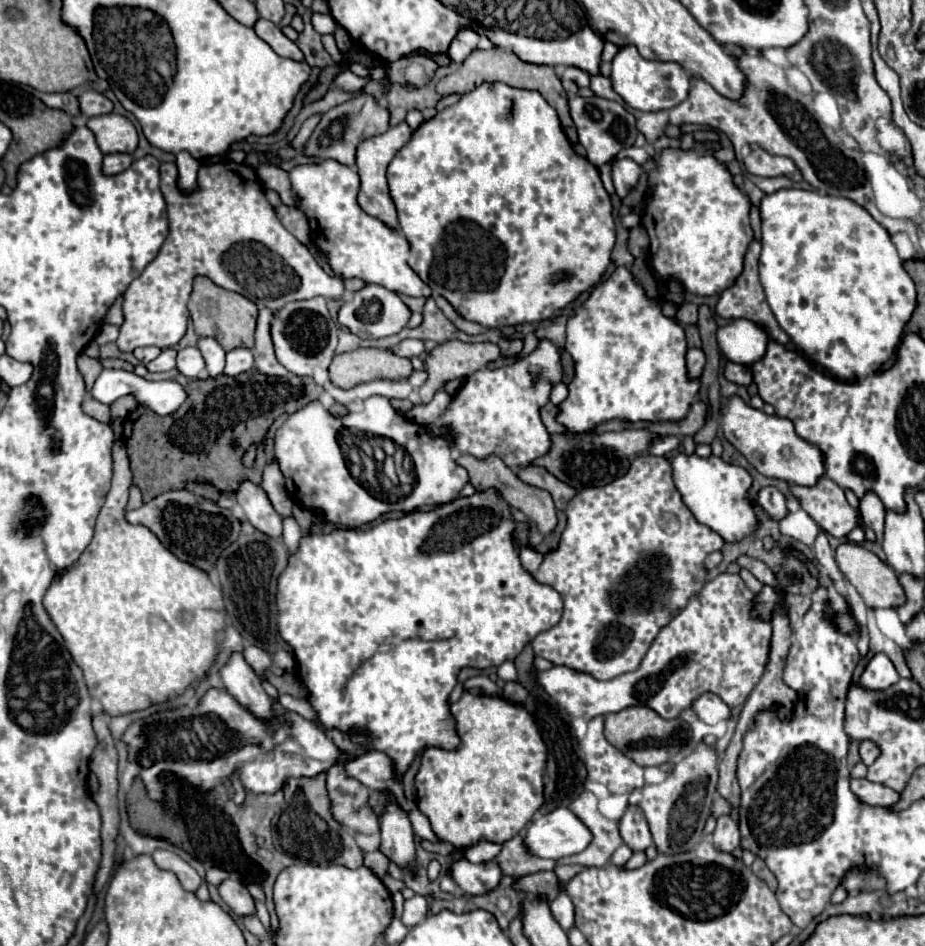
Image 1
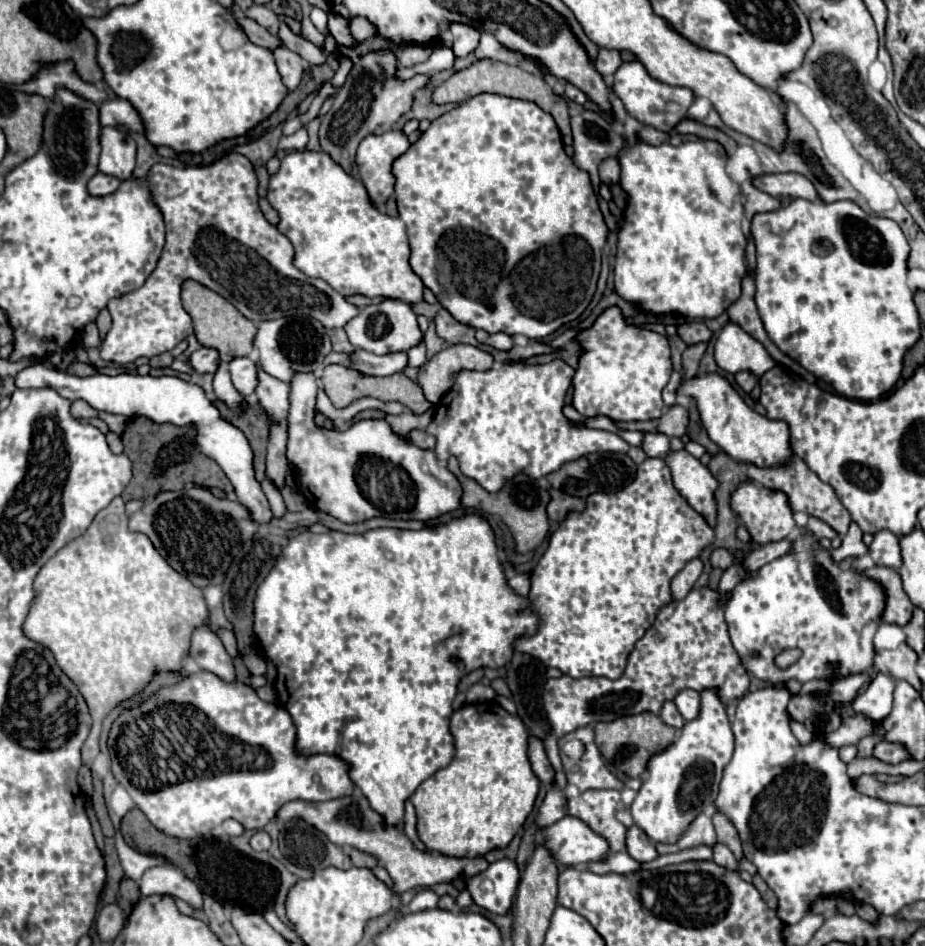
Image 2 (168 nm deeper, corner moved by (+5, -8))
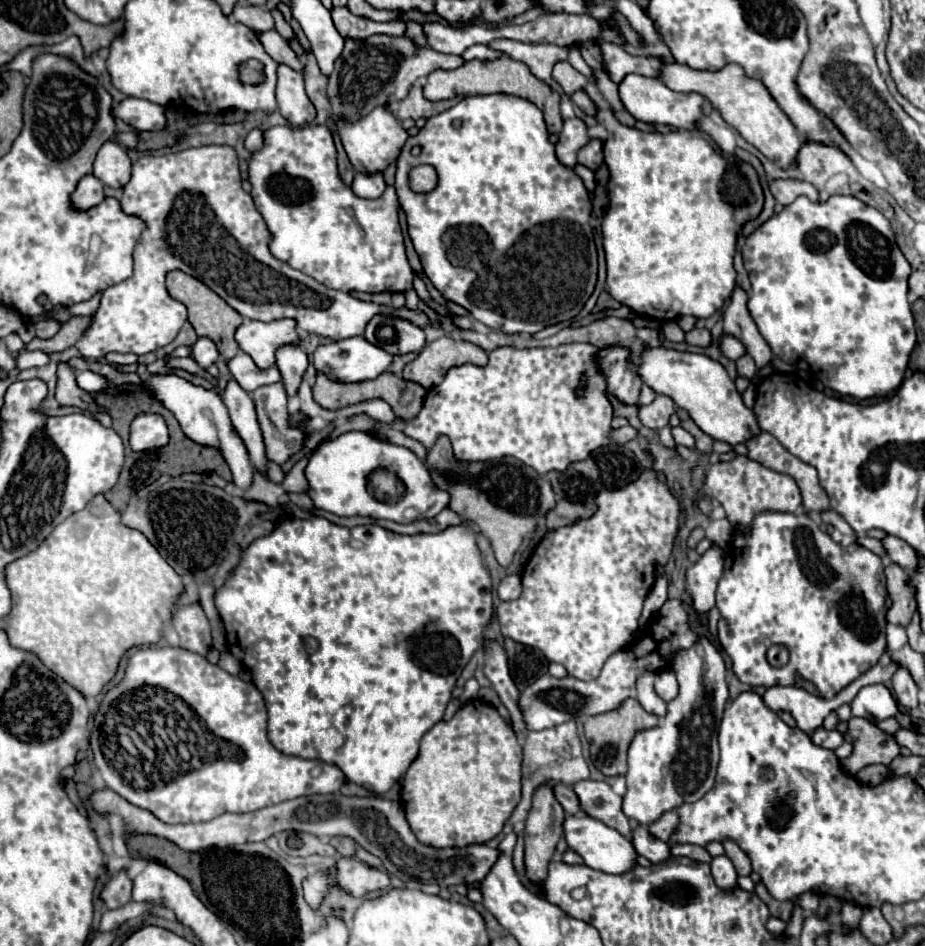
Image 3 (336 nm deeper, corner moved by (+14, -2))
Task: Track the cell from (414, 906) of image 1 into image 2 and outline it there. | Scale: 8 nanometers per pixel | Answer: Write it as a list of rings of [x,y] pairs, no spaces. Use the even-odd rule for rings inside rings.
[[[422,890],[408,904],[408,912],[418,912],[418,910],[426,910],[426,908],[436,908],[436,906],[438,906],[438,894],[434,894],[432,890]]]

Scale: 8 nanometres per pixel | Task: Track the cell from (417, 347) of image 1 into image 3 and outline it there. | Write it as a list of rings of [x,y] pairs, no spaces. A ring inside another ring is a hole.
[[[353,336],[345,340],[337,340],[325,346],[319,346],[315,350],[315,366],[317,372],[325,372],[329,378],[339,382],[361,382],[361,380],[373,380],[381,372],[385,372],[391,364],[393,356],[373,344],[369,344],[363,336]]]

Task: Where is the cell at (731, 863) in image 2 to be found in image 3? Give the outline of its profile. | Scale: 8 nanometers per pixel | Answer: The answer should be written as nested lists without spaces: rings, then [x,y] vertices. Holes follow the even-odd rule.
[[[715,856],[711,860],[711,874],[719,888],[731,890],[737,886],[737,872],[733,868],[733,862],[727,856]]]

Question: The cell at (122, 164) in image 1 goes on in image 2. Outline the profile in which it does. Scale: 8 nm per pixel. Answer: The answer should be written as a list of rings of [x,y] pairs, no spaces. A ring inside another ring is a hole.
[[[98,172],[96,176],[90,178],[88,182],[88,192],[92,196],[108,196],[112,192],[116,192],[116,188],[120,186],[120,180],[114,176],[106,176],[102,172]]]

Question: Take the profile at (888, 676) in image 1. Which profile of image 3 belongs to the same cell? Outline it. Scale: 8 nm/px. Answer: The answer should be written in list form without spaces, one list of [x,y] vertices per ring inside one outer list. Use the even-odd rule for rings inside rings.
[[[871,684],[859,690],[851,702],[853,716],[867,718],[871,722],[885,720],[897,714],[897,704],[883,684]]]

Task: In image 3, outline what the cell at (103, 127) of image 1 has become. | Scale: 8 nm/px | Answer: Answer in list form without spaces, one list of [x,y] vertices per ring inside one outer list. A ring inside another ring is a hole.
[[[107,140],[97,152],[97,158],[93,162],[93,174],[105,186],[111,188],[125,186],[131,176],[131,160],[127,156],[127,150],[121,144]]]

